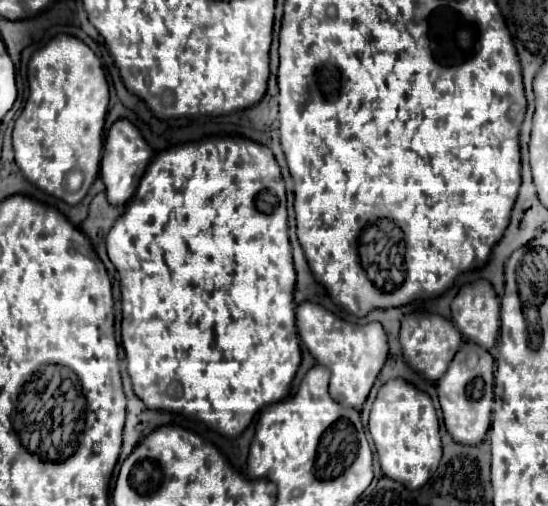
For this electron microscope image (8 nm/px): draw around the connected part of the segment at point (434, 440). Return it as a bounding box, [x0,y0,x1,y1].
[368,380,442,490]

